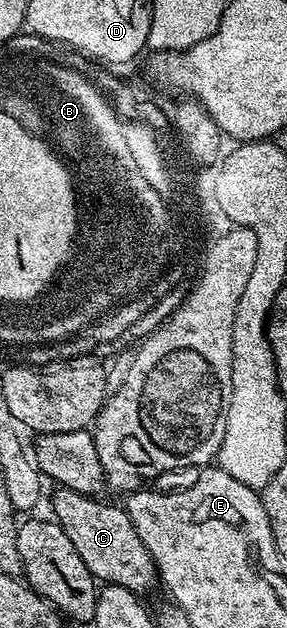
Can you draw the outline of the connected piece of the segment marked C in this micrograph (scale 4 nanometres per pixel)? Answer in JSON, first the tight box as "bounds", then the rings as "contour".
{"bounds":[51,487,159,594],"contour":[[[60,487],[58,491],[51,500],[54,519],[65,530],[65,534],[69,534],[69,542],[73,542],[77,554],[81,554],[81,562],[89,566],[96,581],[125,586],[136,594],[144,594],[157,584],[159,572],[126,510],[102,504],[102,499],[83,496],[68,488]]]}

